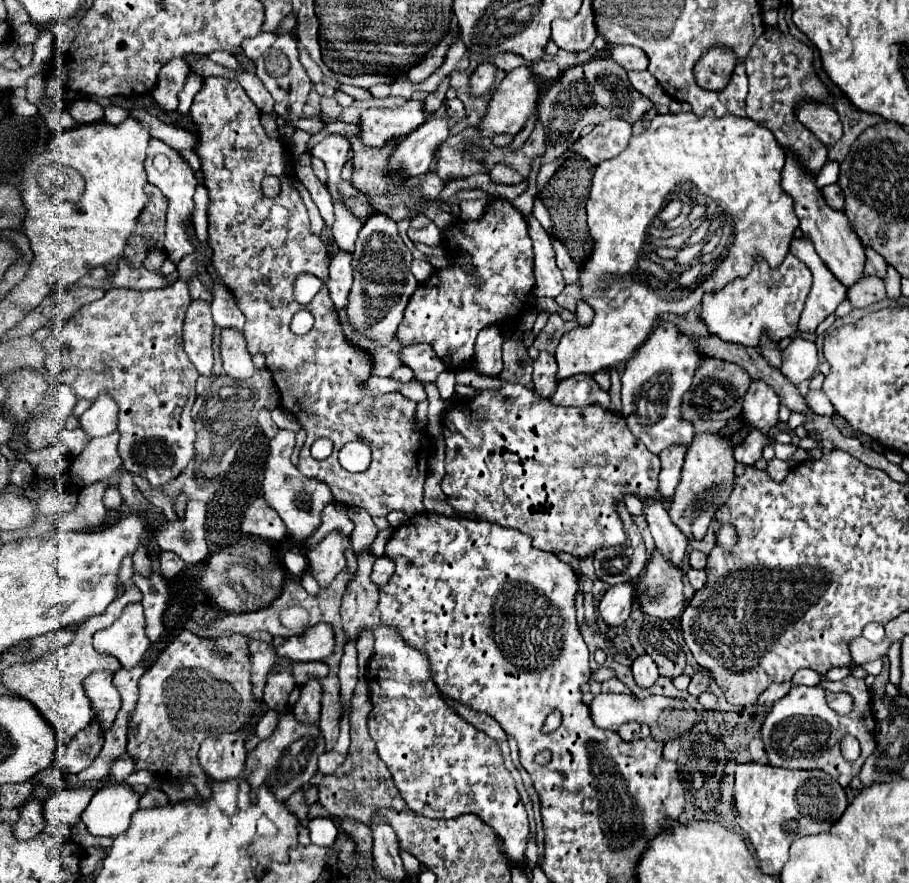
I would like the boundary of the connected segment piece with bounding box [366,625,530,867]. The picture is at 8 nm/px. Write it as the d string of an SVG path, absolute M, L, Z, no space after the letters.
M378 625L374 631L374 657L366 673L372 701L368 729L376 743L376 753L388 765L406 805L430 819L454 819L466 813L478 815L496 831L506 859L512 865L524 867L530 827L514 779L504 767L498 743L446 705L430 677L430 663L424 653L404 645L400 635L390 627Z

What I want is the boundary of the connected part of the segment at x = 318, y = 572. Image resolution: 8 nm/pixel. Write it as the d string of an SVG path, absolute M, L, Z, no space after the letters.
M330 533L320 545L316 545L308 557L308 571L320 587L328 587L334 577L346 567L344 551L350 547L350 537Z

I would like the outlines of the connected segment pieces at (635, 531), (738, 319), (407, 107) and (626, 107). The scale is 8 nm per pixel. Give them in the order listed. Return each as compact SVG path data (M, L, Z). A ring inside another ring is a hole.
M616 505L616 513L620 513L624 531L628 533L624 545L604 547L594 553L596 575L608 585L634 581L646 565L646 547L640 529L632 521L632 515L624 505Z
M792 253L786 255L784 263L780 263L780 267L772 269L770 265L766 265L766 261L762 257L756 257L756 263L752 267L752 271L742 277L742 279L734 279L728 285L724 285L718 291L710 291L704 293L704 301L702 301L702 311L700 311L700 319L704 321L708 335L718 337L726 343L738 343L738 345L746 345L746 347L754 347L760 353L760 335L768 335L770 341L780 343L786 337L794 337L798 331L798 319L800 313L804 309L804 301L810 293L812 287L812 273L810 269L796 259Z
M408 99L400 107L372 107L366 109L358 121L360 127L360 141L366 147L384 147L390 141L400 141L408 133L416 131L424 117L424 103L418 99Z
M592 59L590 63L566 69L556 81L548 85L548 89L542 93L538 101L536 111L538 111L538 121L542 123L546 133L546 155L534 161L532 173L526 179L530 183L530 189L514 200L514 207L524 216L532 213L533 197L536 195L536 173L540 165L560 157L564 149L578 139L580 131L586 125L600 125L608 119L624 119L628 123L636 123L644 117L644 113L650 107L652 107L652 101L640 95L632 87L626 71L620 65L616 65L612 59Z

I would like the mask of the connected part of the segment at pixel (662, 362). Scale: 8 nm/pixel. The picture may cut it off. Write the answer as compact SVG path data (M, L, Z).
M660 321L652 331L648 341L626 363L622 373L622 415L628 429L648 447L650 453L658 455L662 449L684 443L690 445L694 437L694 427L680 419L682 395L690 389L692 377L700 363L708 355L700 349L698 341L684 335L674 323Z

